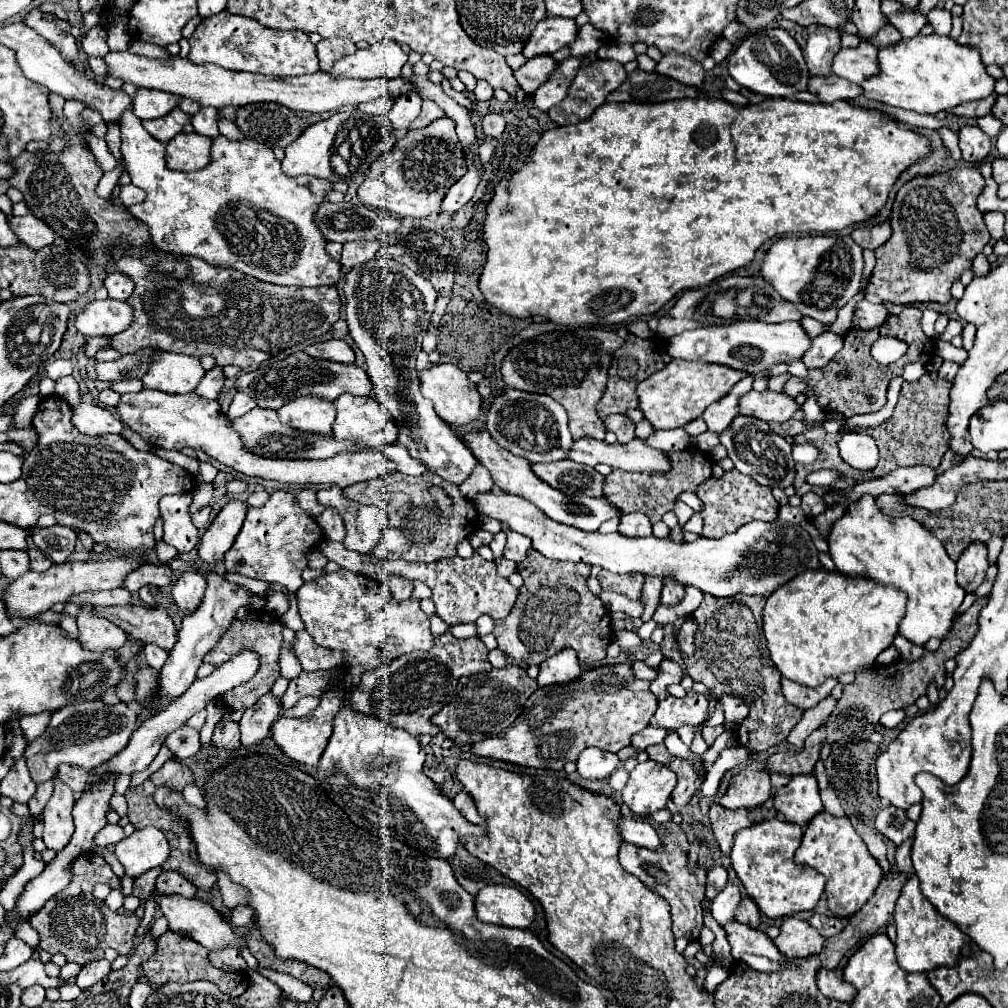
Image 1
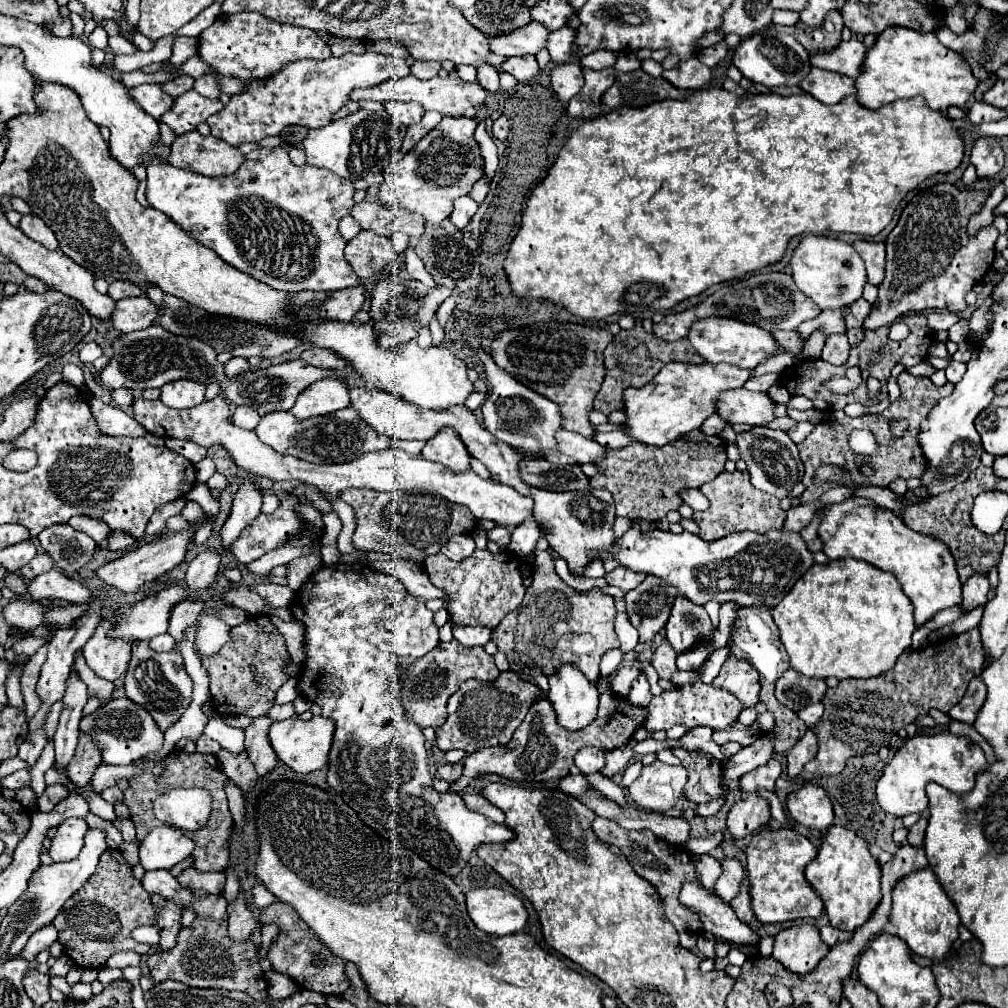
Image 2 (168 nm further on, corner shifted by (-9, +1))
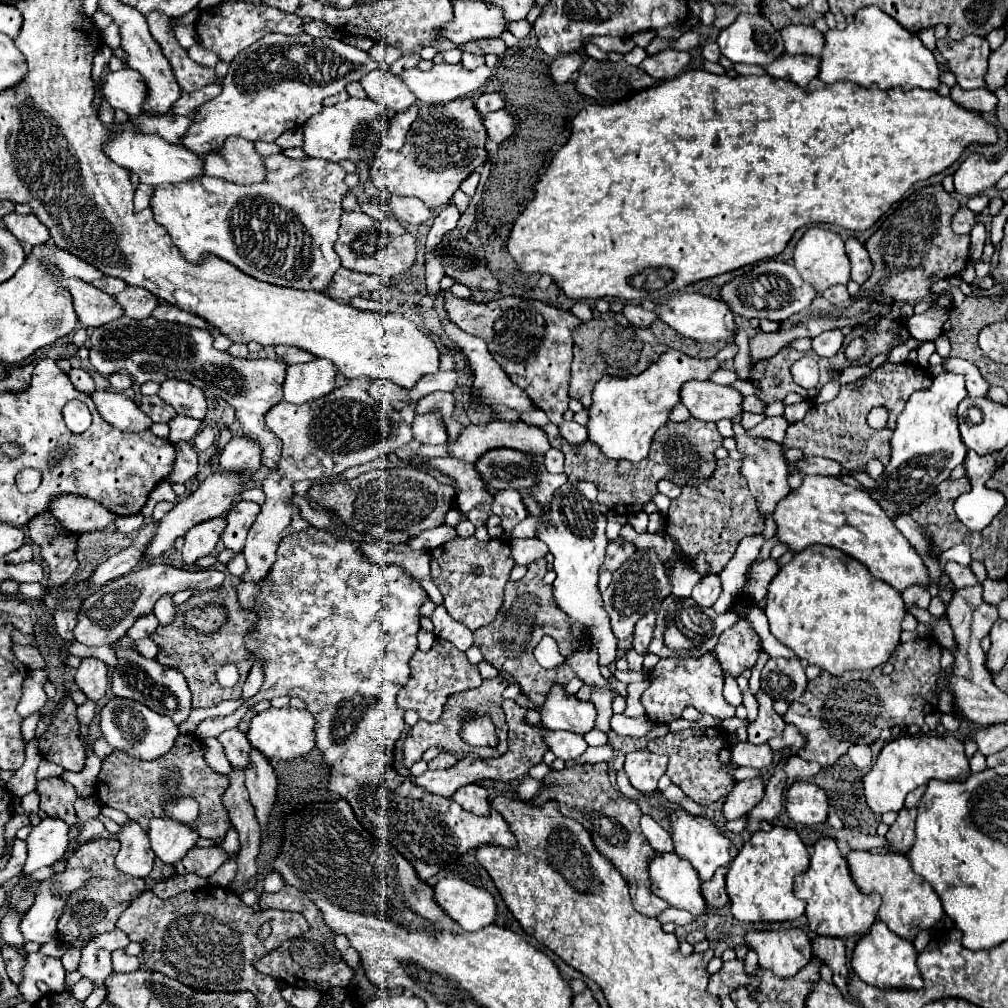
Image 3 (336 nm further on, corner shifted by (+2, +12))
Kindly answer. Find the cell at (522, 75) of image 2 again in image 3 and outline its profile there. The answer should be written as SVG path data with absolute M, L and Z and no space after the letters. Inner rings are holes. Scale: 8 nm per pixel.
M490 38L490 40L476 40L476 42L468 42L462 46L462 52L474 52L474 54L494 54L498 58L502 58L502 54L508 50L508 46L504 44L504 40L500 38Z

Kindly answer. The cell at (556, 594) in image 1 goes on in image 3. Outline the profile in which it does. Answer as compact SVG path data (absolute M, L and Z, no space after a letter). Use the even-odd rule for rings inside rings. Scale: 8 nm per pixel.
M538 558L532 564L528 564L528 572L522 580L516 580L516 582L510 580L506 584L506 600L504 600L502 608L498 610L496 620L474 632L474 644L482 650L484 658L490 664L494 664L500 672L506 672L506 674L514 676L516 682L522 686L522 690L532 698L534 704L544 702L544 698L550 690L550 684L554 684L554 682L568 684L568 680L572 680L574 676L580 676L584 680L584 684L600 686L602 690L594 692L590 702L598 710L596 728L608 734L610 732L610 716L612 716L612 700L614 698L612 698L610 692L606 692L608 682L604 680L604 676L598 670L598 654L596 654L594 646L590 646L590 640L586 640L584 632L576 638L572 636L570 620L566 618L566 614L562 614L562 610L558 610L558 606L554 606L552 586L546 586L542 582L544 574L546 574L546 558ZM544 634L554 636L558 646L560 646L560 652L568 658L566 664L562 664L560 668L546 670L534 658L534 648L538 646L538 642Z

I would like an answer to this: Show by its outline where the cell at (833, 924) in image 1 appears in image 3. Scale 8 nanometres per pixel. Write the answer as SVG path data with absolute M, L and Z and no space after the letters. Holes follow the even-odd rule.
M816 936L814 942L812 942L812 948L814 948L814 956L818 956L832 972L834 972L834 984L844 992L844 996L848 998L846 994L846 984L848 984L848 968L846 968L846 946L844 946L844 940L840 938L820 938Z

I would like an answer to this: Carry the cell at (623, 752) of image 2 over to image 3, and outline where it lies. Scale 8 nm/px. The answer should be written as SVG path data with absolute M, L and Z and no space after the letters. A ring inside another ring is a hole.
M574 764L564 770L552 770L544 778L544 790L532 800L534 804L544 804L548 800L556 800L560 804L560 810L564 816L574 818L580 822L586 830L590 830L596 848L622 872L626 882L630 884L630 894L632 894L632 904L634 908L650 918L658 918L660 912L664 912L670 904L658 898L650 890L650 872L648 864L650 858L654 858L656 850L648 844L646 836L640 830L640 806L638 802L624 798L620 792L616 792L610 786L606 764Z

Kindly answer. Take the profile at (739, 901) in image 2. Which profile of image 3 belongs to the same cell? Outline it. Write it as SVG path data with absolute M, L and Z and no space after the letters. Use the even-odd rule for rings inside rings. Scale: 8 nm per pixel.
M718 868L714 878L710 882L704 882L702 884L702 894L706 898L706 902L714 908L724 908L730 904L728 900L728 894L726 894L726 882L724 882L724 876L726 876L726 868Z

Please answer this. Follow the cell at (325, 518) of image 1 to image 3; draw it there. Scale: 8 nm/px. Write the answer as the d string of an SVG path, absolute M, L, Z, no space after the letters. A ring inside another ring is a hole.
M408 468L372 470L354 480L312 486L310 496L328 510L338 512L338 516L346 522L346 526L352 526L352 530L392 544L408 542L416 534L444 524L446 512L454 506L456 498L452 486L440 484L430 474Z

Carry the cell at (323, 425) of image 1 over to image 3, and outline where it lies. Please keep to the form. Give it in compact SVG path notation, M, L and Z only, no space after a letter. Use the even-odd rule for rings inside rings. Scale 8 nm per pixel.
M316 358L306 364L292 364L286 370L284 400L304 404L330 394L336 388L336 370L330 360Z

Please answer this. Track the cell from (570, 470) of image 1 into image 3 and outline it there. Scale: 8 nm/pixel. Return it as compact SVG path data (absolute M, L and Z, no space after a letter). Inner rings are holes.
M510 448L490 450L476 462L482 480L496 492L504 488L524 490L534 486L534 478L538 476L534 474L534 466L536 458Z

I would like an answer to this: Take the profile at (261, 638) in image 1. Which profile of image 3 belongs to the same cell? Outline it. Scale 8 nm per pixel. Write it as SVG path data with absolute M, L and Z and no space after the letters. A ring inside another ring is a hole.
M222 586L218 590L194 594L192 598L178 606L178 616L170 626L158 626L158 630L150 636L160 646L160 654L156 656L156 660L164 666L174 666L184 674L184 678L192 690L194 706L208 708L208 706L216 706L218 702L224 702L224 700L238 700L242 696L242 686L248 678L248 672L254 664L254 658L250 658L250 652L246 650L244 638L246 638L246 634L250 634L250 630L254 630L256 620L258 620L256 614L250 614L250 610L242 610L242 606L238 606L236 588L232 588L232 586ZM210 603L218 604L228 610L228 622L212 634L202 634L198 630L190 630L186 626L186 611L197 606L205 607ZM226 662L234 662L240 668L240 682L234 688L224 688L216 680L218 668Z

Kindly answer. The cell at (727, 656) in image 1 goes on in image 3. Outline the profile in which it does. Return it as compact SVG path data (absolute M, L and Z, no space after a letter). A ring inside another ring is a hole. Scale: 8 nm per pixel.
M786 724L784 732L776 740L770 740L768 744L772 746L772 750L778 750L778 752L784 748L792 748L796 752L800 746L804 746L804 738L800 736L800 732L796 730L794 724Z

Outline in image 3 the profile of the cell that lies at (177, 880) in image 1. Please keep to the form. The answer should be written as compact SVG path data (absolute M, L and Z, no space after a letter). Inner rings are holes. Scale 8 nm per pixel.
M192 848L182 862L176 862L176 874L198 874L198 876L212 876L220 864L226 860L226 854L218 848Z

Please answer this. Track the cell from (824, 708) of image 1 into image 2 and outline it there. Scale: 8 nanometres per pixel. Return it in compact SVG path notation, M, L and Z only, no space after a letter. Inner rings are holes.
M807 731L807 735L787 753L787 775L789 779L795 779L803 773L803 765L811 761L817 755L817 737L813 731Z

